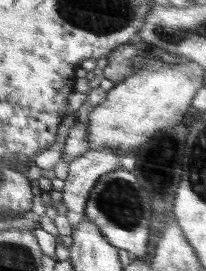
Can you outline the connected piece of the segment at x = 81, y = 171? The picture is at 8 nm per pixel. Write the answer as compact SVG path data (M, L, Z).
M88 150L69 164L61 201L73 230L85 218L85 204L92 187L100 176L119 168L119 158L120 154L111 150L100 150L95 155Z

